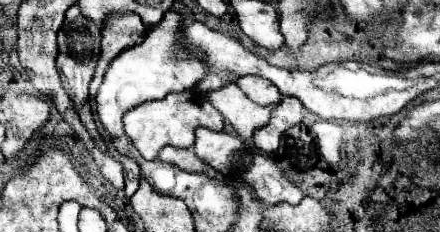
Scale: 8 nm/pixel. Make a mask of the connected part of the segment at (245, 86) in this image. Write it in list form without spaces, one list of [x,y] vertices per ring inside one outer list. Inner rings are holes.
[[[241,76],[237,78],[237,84],[257,104],[277,104],[283,98],[269,80],[263,80],[257,76]]]

